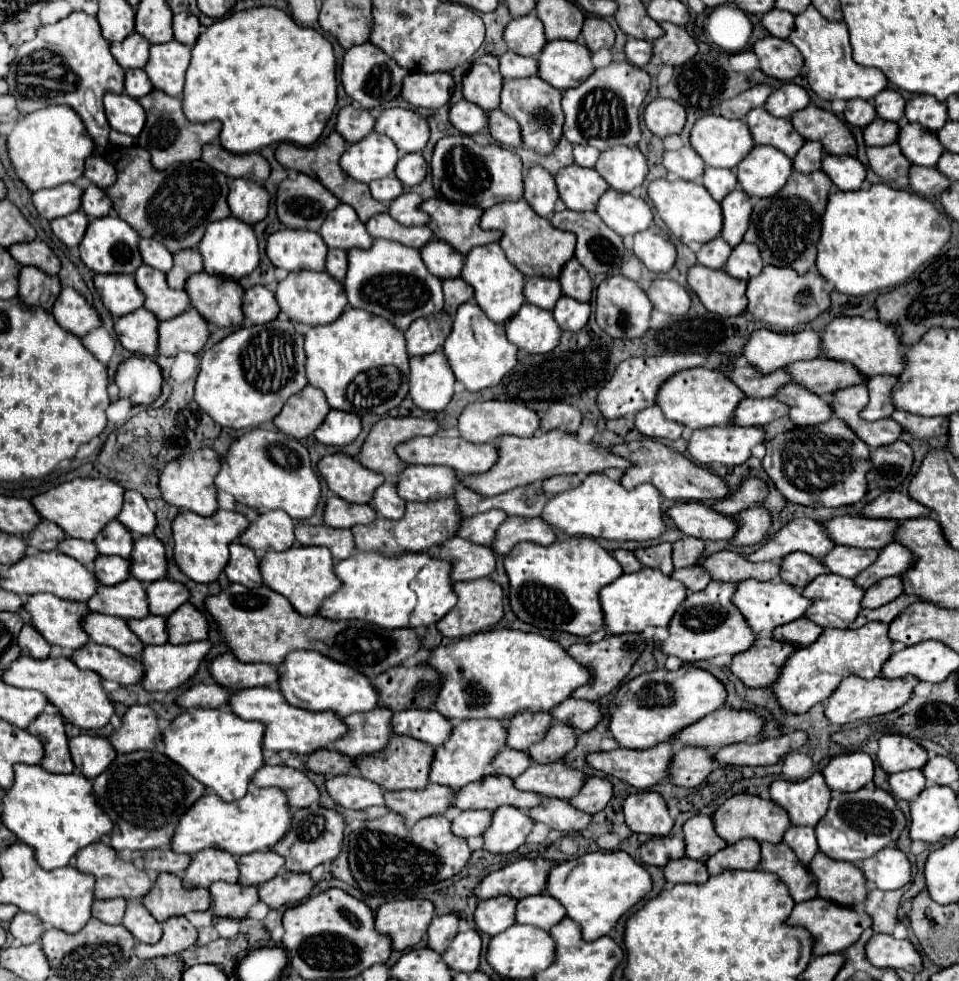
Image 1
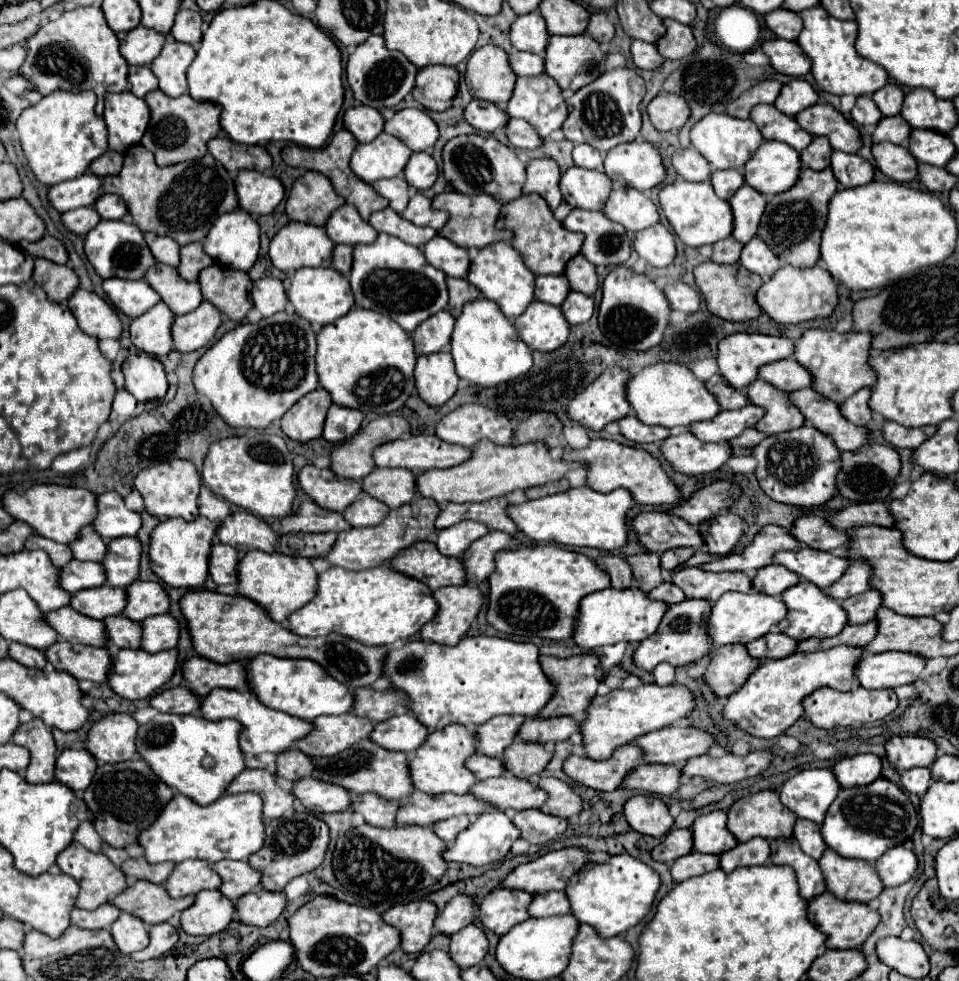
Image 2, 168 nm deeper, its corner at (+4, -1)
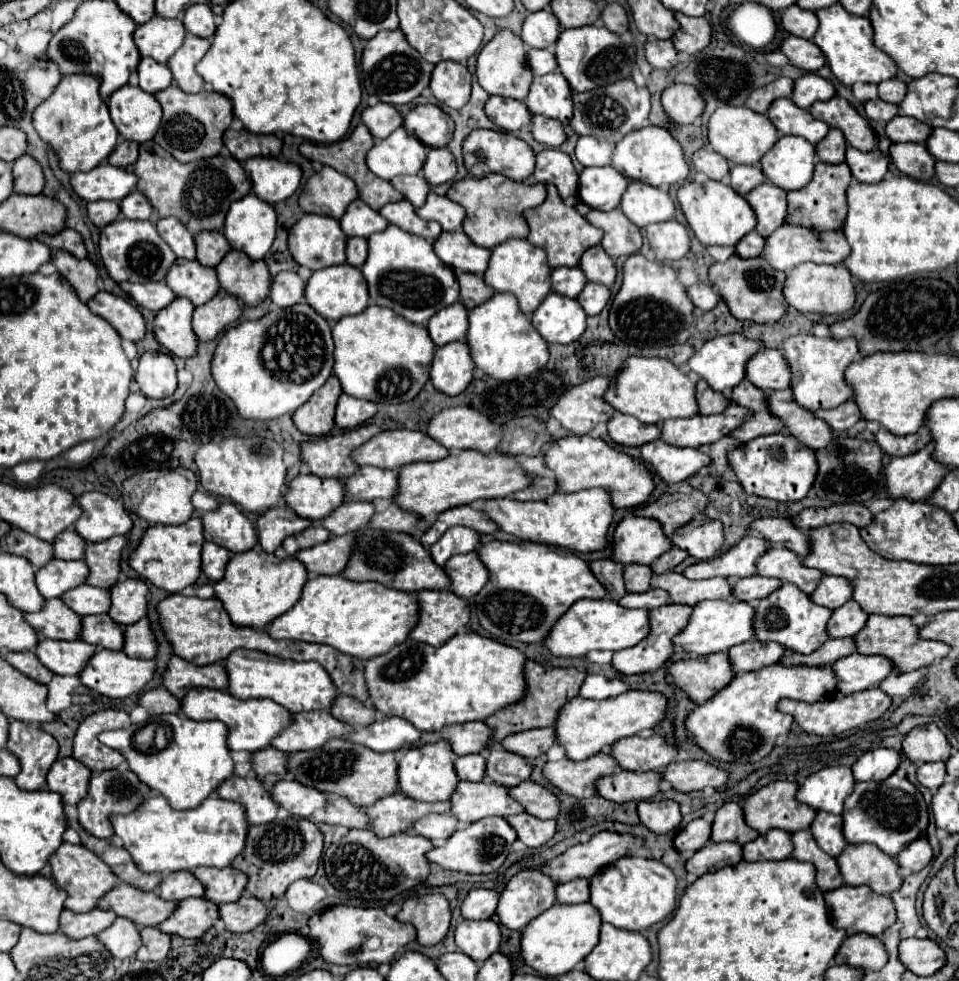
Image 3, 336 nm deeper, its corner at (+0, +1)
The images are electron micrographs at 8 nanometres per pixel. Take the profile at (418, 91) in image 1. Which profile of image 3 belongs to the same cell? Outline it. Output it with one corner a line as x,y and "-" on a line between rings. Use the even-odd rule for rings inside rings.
460,62
436,64
430,80
434,96
450,108
462,108
470,100
470,72

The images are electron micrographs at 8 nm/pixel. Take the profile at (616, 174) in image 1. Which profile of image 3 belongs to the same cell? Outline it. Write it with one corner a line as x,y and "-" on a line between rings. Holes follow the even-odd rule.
652,124
644,126
642,130
634,130
634,132
626,134
626,138
622,138
622,142
618,142
618,146
614,148
614,154
612,154
612,166
624,176
636,176
630,180
642,180
650,186
682,184
690,172
690,166
684,158
680,142
666,128
652,126

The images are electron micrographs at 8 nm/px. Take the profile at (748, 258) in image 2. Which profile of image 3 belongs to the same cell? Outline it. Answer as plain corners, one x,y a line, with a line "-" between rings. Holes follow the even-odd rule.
780,226
770,238
766,238
764,258
770,262
776,270
790,272
794,266
802,262
816,262
816,264
840,264
848,258
850,246
846,242
846,236
842,230
810,230
806,226

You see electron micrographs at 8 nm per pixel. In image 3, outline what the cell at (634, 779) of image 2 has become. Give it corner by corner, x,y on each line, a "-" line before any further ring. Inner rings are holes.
620,770
618,774
602,776
598,778
596,794
602,798
624,804
630,800
648,800
658,794
658,784
660,784
660,774
658,772
626,772

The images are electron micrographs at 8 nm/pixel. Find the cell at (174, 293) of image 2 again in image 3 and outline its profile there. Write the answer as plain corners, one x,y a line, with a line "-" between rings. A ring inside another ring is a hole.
176,260
166,276
166,284
184,298
190,298
194,306
206,304
220,290
216,268
202,266
196,260

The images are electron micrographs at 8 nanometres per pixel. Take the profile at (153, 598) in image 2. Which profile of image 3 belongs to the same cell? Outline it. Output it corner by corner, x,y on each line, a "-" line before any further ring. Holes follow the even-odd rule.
126,578
110,588
110,610
108,616
120,624
134,624
146,616
148,586
140,578

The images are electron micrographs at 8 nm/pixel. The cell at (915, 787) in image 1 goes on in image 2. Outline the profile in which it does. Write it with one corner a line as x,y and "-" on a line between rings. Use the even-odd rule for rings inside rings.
910,768
910,770
900,774
900,782
902,782
904,792
922,796
928,790
930,782
932,782
930,768

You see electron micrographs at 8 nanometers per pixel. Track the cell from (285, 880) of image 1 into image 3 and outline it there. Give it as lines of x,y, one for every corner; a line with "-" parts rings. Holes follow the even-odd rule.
242,894
238,902
220,904
218,912
220,912
220,920
224,922
224,928
234,934
254,930
258,924
262,924
268,918
268,908
258,898
248,894

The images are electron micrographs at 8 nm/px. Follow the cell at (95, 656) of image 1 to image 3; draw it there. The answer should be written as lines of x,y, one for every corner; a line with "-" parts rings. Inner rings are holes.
40,638
34,650
36,658
54,674
78,674
82,664
94,654
94,646
82,640
50,640

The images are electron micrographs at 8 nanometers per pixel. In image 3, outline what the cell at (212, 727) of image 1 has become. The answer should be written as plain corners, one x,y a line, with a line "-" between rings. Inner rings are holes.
160,714
148,718
144,724
132,724
122,730
102,732
98,738
104,746
122,752
130,770
140,778
140,782
144,782
150,790
160,792
174,810
188,810
200,806
202,800
206,800
226,778
232,776
234,762
226,746
226,736
228,730
222,722
194,722
182,718
180,714

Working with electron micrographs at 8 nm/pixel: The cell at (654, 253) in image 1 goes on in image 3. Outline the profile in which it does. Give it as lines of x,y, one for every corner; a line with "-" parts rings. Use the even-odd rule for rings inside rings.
678,220
650,224
646,236
662,260
678,260
690,250
690,234

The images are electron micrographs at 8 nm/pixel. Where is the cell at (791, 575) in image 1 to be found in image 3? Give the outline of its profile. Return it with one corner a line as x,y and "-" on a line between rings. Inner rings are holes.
754,574
750,578
736,580
732,584
732,596
742,602
756,602
760,598
766,598
770,592
774,592
780,586
782,582
778,582
776,578
764,578
764,576

